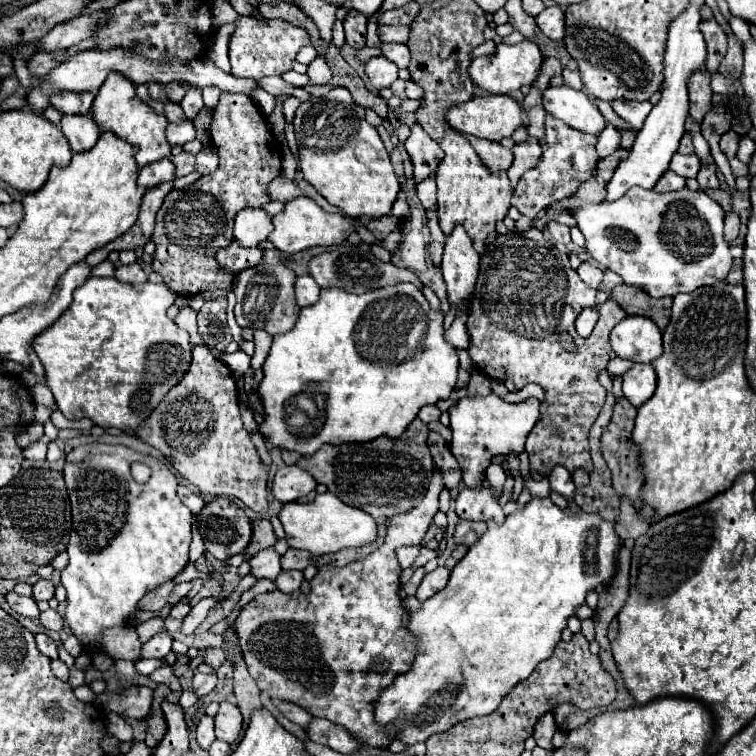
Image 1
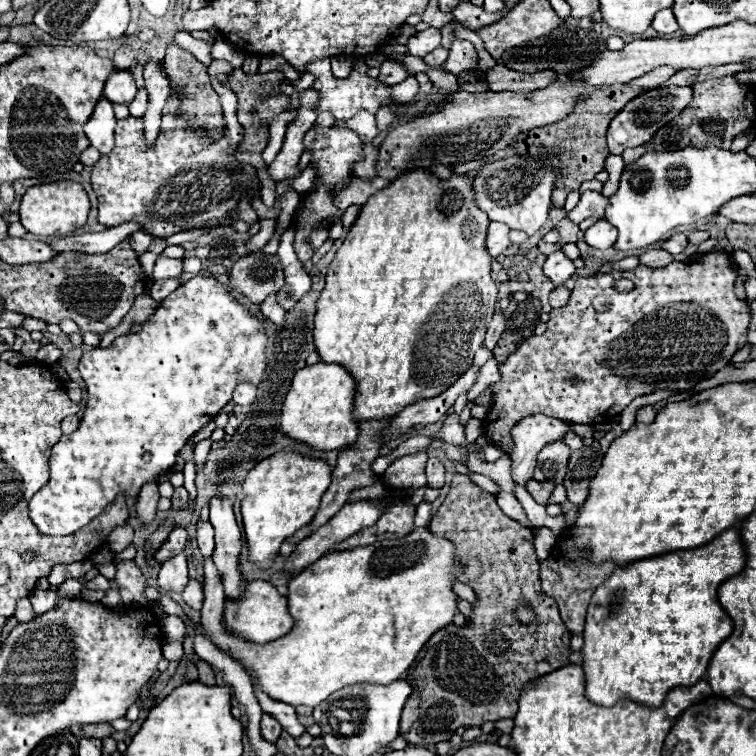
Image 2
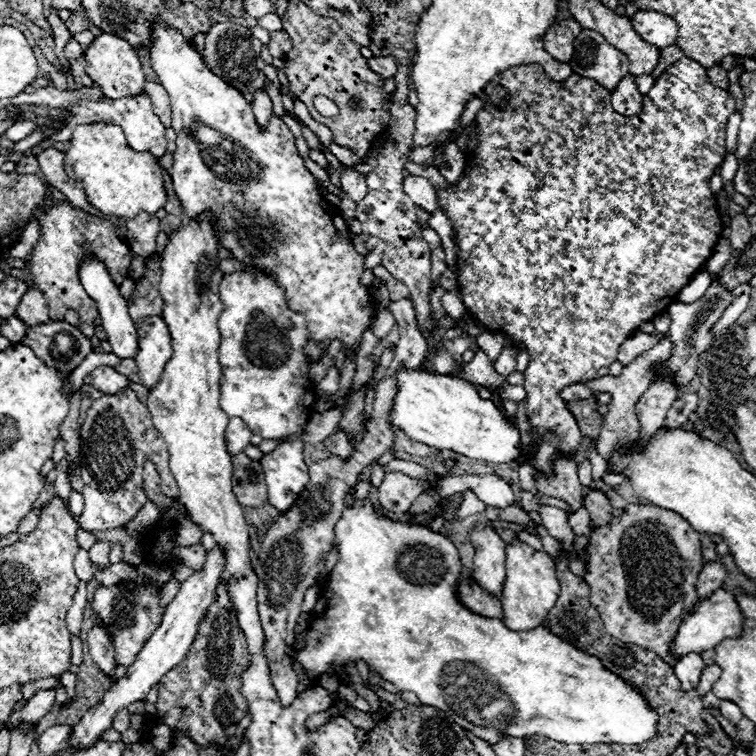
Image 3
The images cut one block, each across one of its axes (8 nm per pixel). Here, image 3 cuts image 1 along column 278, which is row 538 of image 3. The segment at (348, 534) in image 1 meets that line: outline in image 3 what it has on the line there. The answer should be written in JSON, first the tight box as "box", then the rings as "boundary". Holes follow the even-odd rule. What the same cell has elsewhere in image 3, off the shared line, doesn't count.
{"box":[500,538,560,630],"boundary":[[[518,538],[506,546],[506,554],[506,578],[500,598],[504,608],[504,624],[510,630],[532,630],[546,620],[548,610],[558,600],[560,582],[556,578],[556,562],[544,550],[534,550]]]}

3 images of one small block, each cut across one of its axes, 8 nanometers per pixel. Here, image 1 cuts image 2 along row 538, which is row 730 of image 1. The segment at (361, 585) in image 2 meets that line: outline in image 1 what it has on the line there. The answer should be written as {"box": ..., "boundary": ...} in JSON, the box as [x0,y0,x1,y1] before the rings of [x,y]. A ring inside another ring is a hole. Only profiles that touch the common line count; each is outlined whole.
{"box":[374,498,620,746],"boundary":[[[534,498],[530,500],[520,512],[514,512],[510,516],[506,516],[506,522],[496,526],[494,522],[488,522],[488,530],[484,536],[478,538],[478,542],[474,546],[468,548],[468,554],[454,566],[452,574],[450,574],[450,582],[446,584],[444,590],[440,590],[438,594],[434,594],[432,598],[428,598],[428,602],[422,602],[418,612],[410,614],[410,624],[408,624],[408,632],[416,636],[418,640],[418,652],[416,658],[412,662],[412,668],[400,676],[396,676],[396,680],[392,682],[392,686],[384,688],[384,692],[378,696],[378,700],[374,702],[374,718],[378,724],[388,726],[388,724],[400,724],[400,734],[396,734],[398,740],[402,740],[406,746],[414,746],[416,742],[426,742],[432,734],[438,732],[446,732],[450,730],[456,722],[468,720],[468,718],[476,718],[476,716],[486,716],[490,712],[494,712],[502,698],[508,696],[508,692],[518,684],[524,682],[534,668],[548,660],[554,652],[554,646],[560,642],[560,632],[566,628],[566,620],[576,612],[576,608],[580,604],[584,604],[584,598],[590,590],[602,586],[604,582],[608,582],[608,578],[612,576],[612,570],[616,570],[616,550],[620,548],[620,538],[614,532],[614,524],[604,522],[598,514],[588,514],[588,512],[570,512],[570,510],[560,510],[558,506],[552,504],[550,498]]]}

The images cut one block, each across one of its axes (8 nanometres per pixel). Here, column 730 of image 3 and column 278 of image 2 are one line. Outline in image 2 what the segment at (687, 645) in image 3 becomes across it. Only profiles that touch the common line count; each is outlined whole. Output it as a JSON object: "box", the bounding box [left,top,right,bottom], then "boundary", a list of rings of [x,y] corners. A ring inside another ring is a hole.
{"box":[224,580,294,644],"boundary":[[[264,580],[246,582],[244,592],[236,600],[226,598],[226,602],[224,602],[224,622],[226,622],[226,628],[232,634],[236,634],[244,640],[256,642],[256,644],[266,644],[266,642],[278,640],[284,634],[288,634],[294,626],[292,616],[288,614],[286,598],[280,596],[278,590],[272,584],[264,582]]]}

